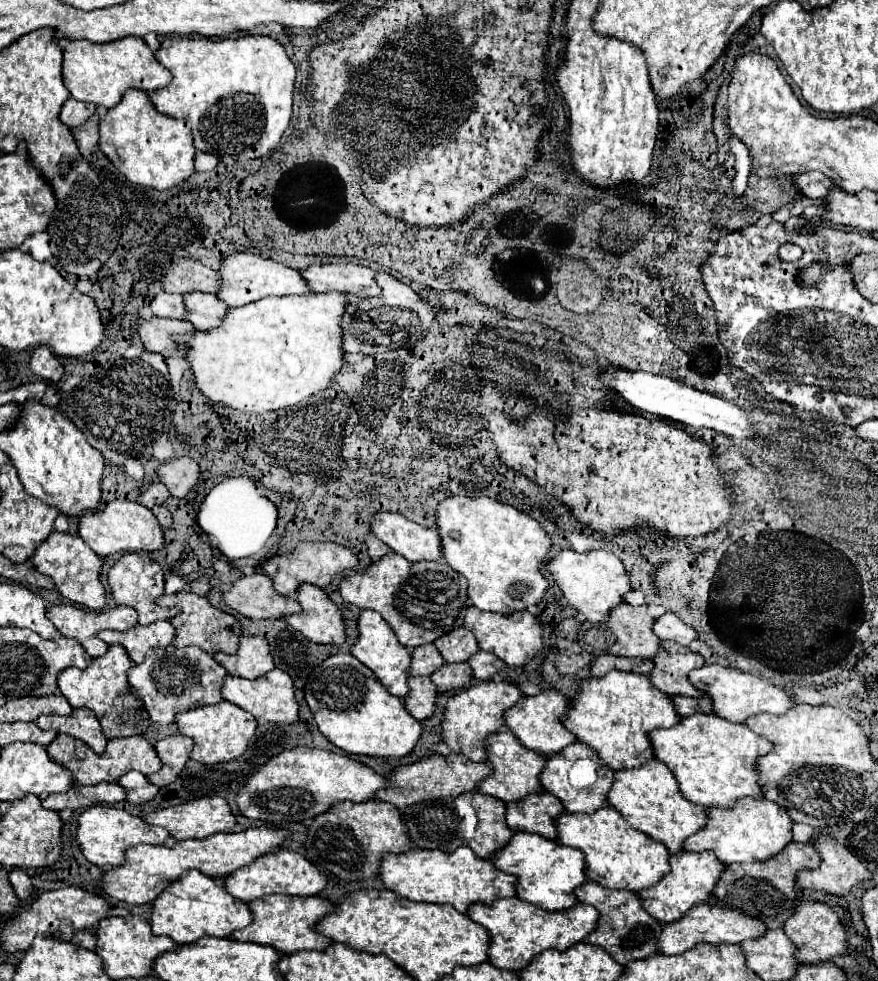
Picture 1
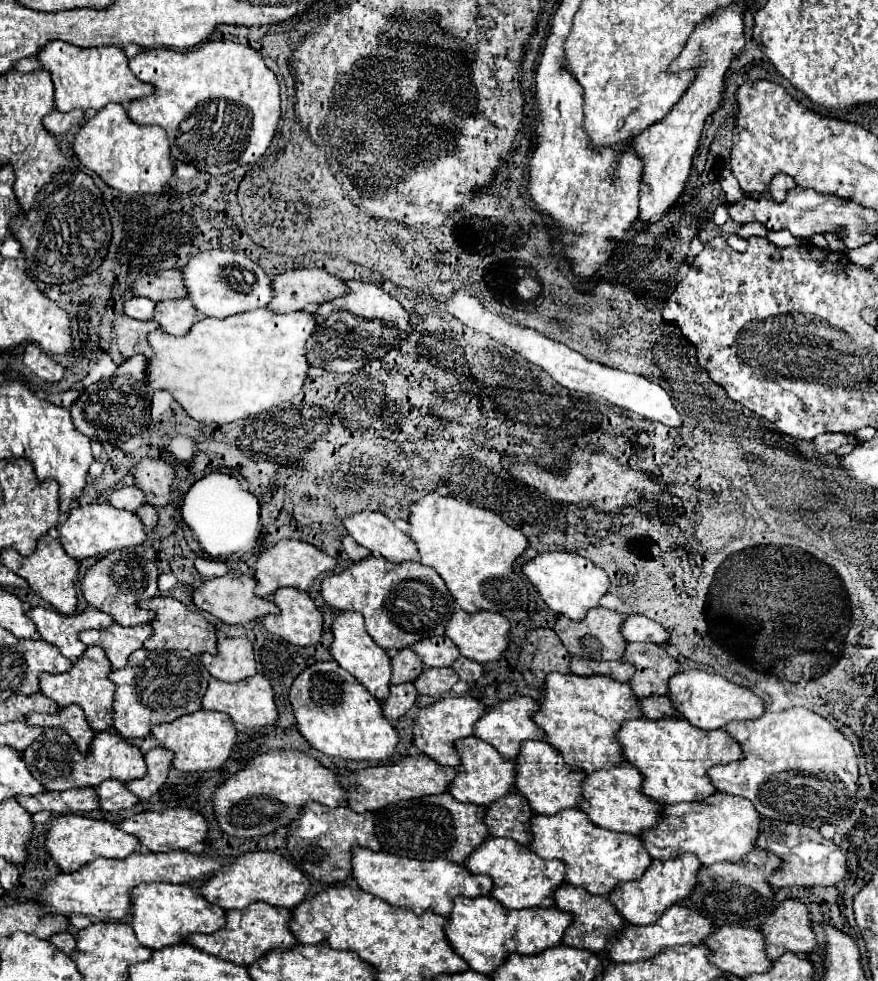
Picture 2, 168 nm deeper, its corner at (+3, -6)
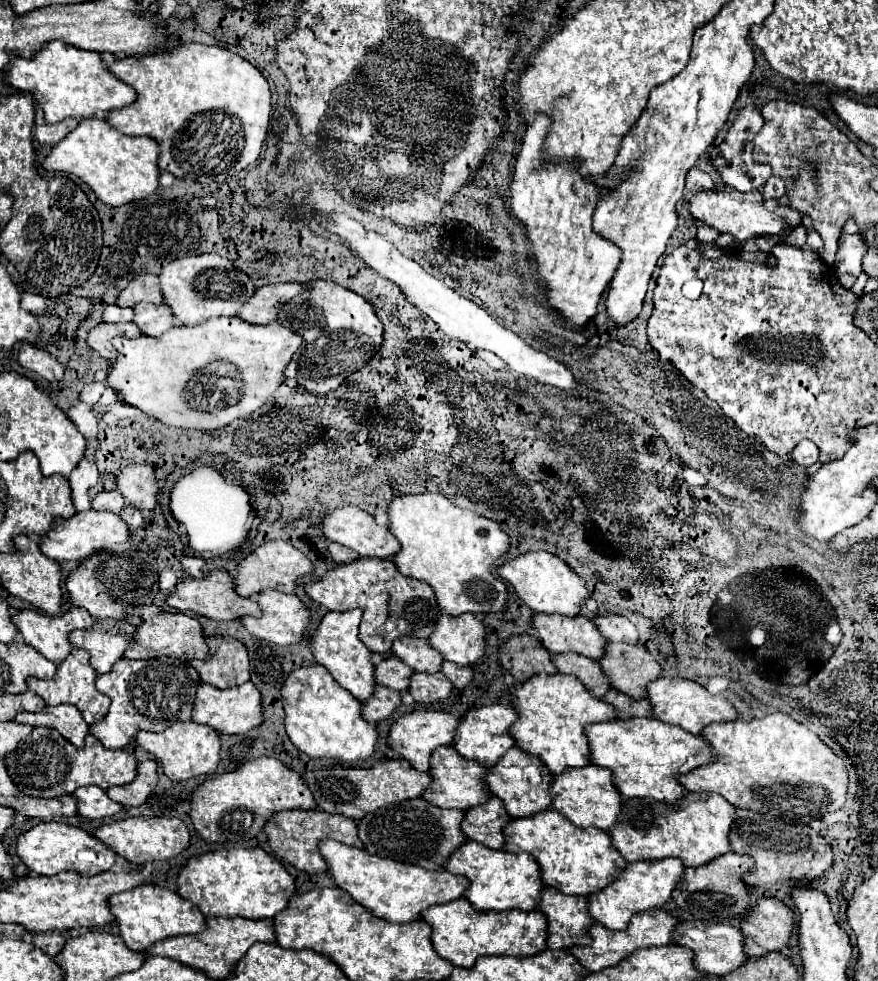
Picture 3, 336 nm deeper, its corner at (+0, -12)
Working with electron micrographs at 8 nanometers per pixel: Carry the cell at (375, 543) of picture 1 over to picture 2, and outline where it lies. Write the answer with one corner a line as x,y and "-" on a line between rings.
343,535
343,549
347,551
347,555
353,559
353,561
361,561
365,557
371,555
371,551
363,545
359,545
351,535

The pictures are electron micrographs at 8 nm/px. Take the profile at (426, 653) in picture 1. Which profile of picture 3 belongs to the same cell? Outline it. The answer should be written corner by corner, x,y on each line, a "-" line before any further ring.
394,655
382,659
374,667
376,683
384,685
384,687
390,687
390,689
396,689
396,691
406,691
408,689
412,673
414,671
410,671
410,667
402,665
400,659
394,659

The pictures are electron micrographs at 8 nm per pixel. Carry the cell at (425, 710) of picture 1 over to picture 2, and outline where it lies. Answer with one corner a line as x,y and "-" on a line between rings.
401,683
401,685
393,685
391,687
391,695
387,697
387,701
383,703
383,713
389,721
399,721
411,707
415,707
417,703
417,689
413,683

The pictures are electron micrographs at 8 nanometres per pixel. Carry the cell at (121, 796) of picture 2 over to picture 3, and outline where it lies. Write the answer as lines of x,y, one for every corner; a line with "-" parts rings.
94,785
78,787
72,795
78,799
76,809
80,817
104,819
104,817
112,817
122,811
120,803
114,803
100,787
94,787

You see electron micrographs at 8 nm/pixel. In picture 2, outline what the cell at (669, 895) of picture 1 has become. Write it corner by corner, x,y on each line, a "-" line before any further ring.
685,853
683,857
669,859
669,861
653,859
653,865
649,865
647,873
641,879
619,885
609,895
609,901
615,903
617,911
631,925
653,925
653,923
657,923
657,919
663,915
665,909
669,909
675,903
681,903
683,899
687,899
691,895
691,891
699,883
699,877
697,877
699,869
701,869
701,861
697,857
693,857
691,853

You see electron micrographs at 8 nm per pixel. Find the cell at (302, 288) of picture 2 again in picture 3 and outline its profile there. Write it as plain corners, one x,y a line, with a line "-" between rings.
274,283
274,285
264,285
254,291
254,295
242,305
238,311
238,319
254,325
268,325
276,323
278,319
278,307
282,303
288,303
302,291
304,285
298,283

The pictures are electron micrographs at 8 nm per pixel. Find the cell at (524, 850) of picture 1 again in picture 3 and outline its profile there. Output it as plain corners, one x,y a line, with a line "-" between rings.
466,841
462,847
458,847
448,857
444,869
450,871
452,875
464,875
470,881
468,889
464,891
464,897
478,911
488,911
488,909
492,911
508,911
508,909
530,911
538,907
540,891
544,889
544,883
540,879
540,867
536,865
534,857
526,853
494,851
474,841

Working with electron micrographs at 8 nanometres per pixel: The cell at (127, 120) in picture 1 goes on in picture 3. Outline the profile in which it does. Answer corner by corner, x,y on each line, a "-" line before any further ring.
82,119
58,145
52,147
42,167
52,173
76,175
84,181
96,197
110,205
120,207
140,201
158,189
158,145
154,139
128,137
110,127
104,119

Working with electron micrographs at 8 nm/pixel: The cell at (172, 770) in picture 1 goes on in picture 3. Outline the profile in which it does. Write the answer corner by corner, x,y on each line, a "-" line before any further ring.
144,761
144,763
138,763
138,775
132,783
110,787
106,789
106,795
124,807
142,805
148,799
148,795
156,789
156,783
158,783
156,761

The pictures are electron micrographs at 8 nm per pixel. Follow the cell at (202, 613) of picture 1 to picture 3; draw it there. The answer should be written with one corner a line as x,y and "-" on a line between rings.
142,605
134,609
142,617
142,625
136,627
132,643
124,651
124,659
156,659
156,657
176,657
176,659
206,659
208,647
202,635
202,627
194,617
184,613
172,613
156,605

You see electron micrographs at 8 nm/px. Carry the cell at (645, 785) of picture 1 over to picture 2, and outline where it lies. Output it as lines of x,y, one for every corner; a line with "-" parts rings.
631,763
615,765
611,769
601,769
601,771
589,773
585,781
585,791
583,791
585,799
581,801
579,807
589,815
593,823
609,831
641,835
643,831
653,829
663,819
663,805
649,799
641,787
643,787
643,775

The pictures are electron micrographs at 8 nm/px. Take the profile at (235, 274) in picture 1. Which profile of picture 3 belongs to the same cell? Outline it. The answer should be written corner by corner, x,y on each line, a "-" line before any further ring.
216,253
186,255
174,259
162,267
158,279
160,279
160,293
164,297
164,303
172,309
172,315
182,325
202,323
202,319
212,319
212,317
236,315
238,307
242,307
242,303
250,299
252,291
256,291
250,277
246,277
246,273
242,273
226,257
220,257

